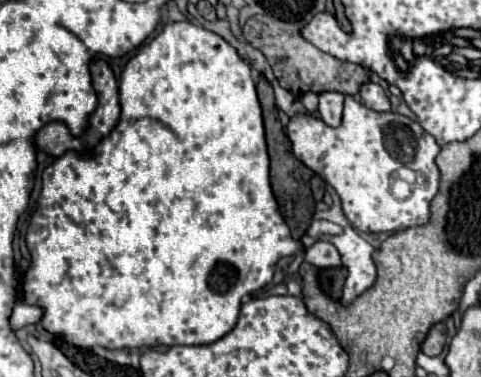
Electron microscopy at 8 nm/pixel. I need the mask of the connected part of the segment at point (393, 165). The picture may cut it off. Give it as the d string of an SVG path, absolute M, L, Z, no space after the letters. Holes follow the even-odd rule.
M346 96L343 120L341 120L339 128L331 128L331 126L323 124L323 120L305 112L305 114L291 116L289 126L287 126L287 136L293 144L295 158L301 160L313 172L317 172L325 182L329 182L335 188L335 192L341 198L343 212L345 212L347 220L353 224L353 228L357 228L361 232L397 232L397 230L405 230L411 226L421 226L429 220L429 202L433 200L433 196L437 194L437 188L439 188L439 170L435 166L435 156L439 154L439 144L435 142L435 138L431 134L427 134L425 130L421 132L421 126L415 120L395 114L395 112L375 112L375 110L363 106L361 102L353 100L351 96ZM399 162L415 172L423 172L425 178L429 180L425 188L415 188L411 192L411 196L405 200L393 198L391 188L389 188L389 176L395 170L399 170Z

